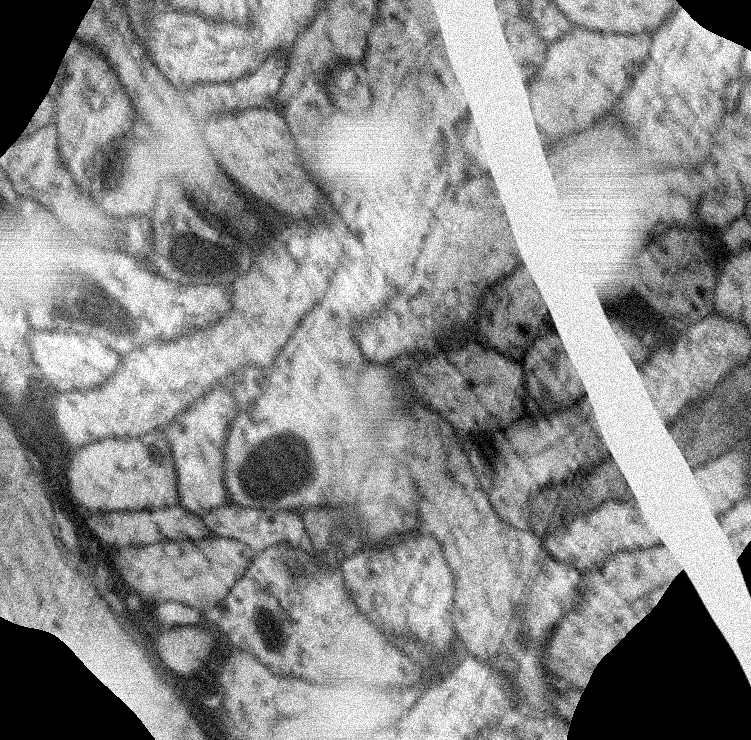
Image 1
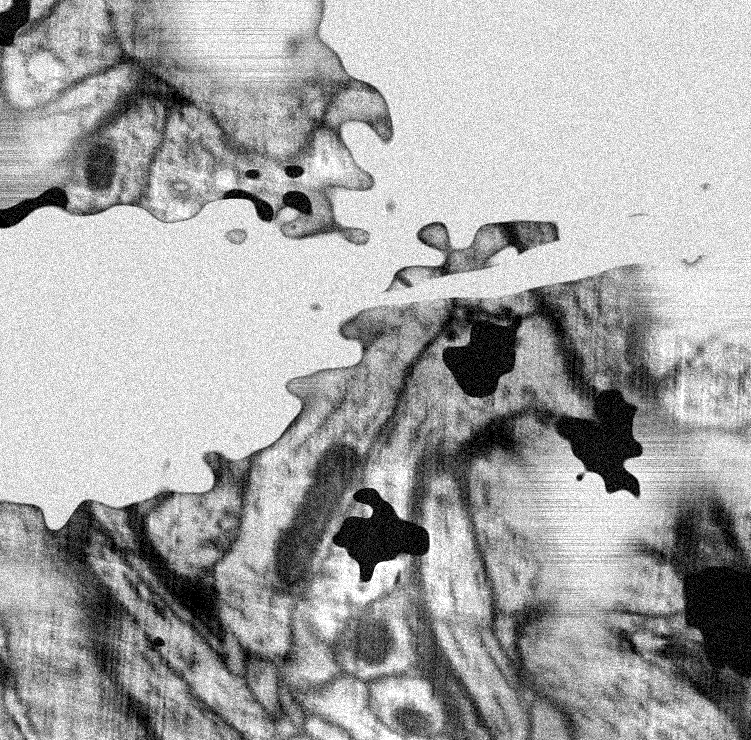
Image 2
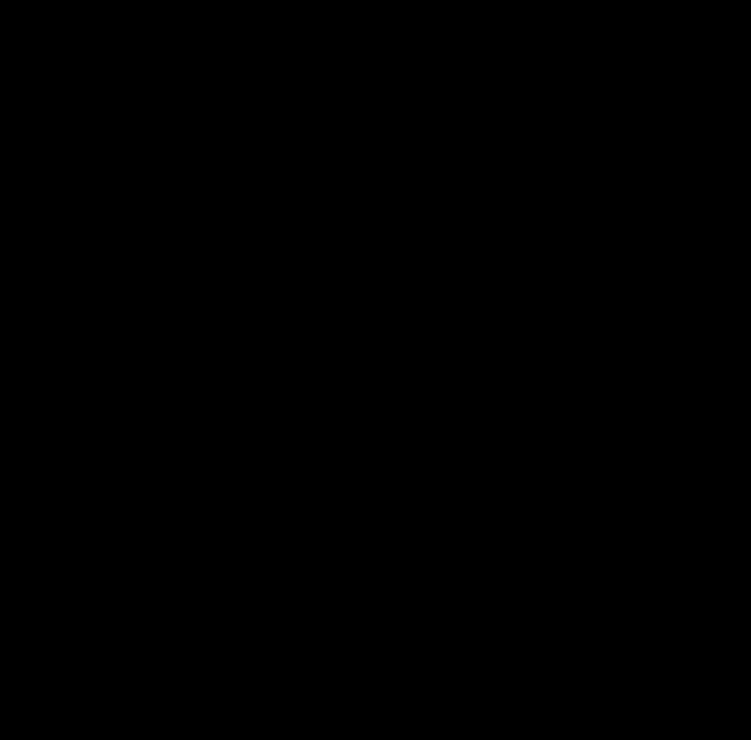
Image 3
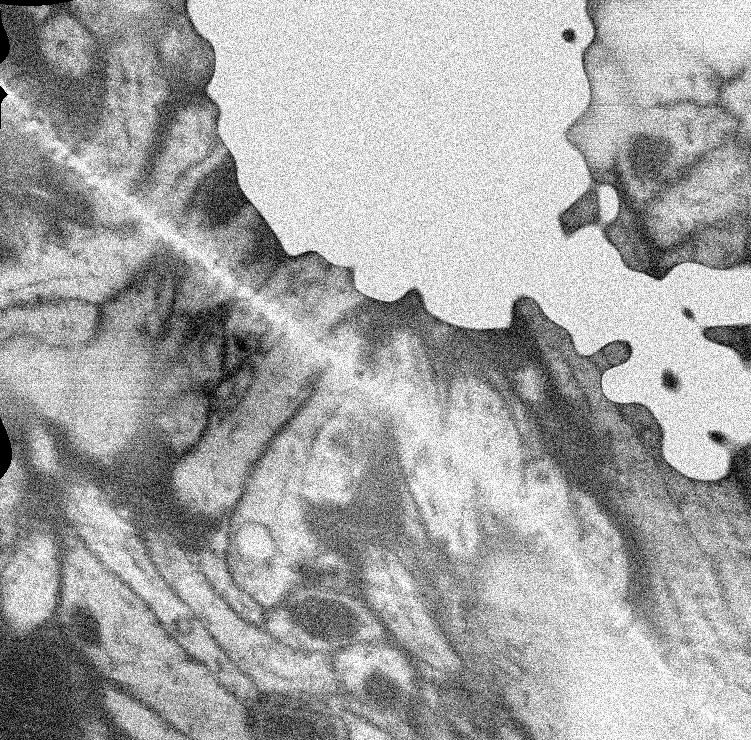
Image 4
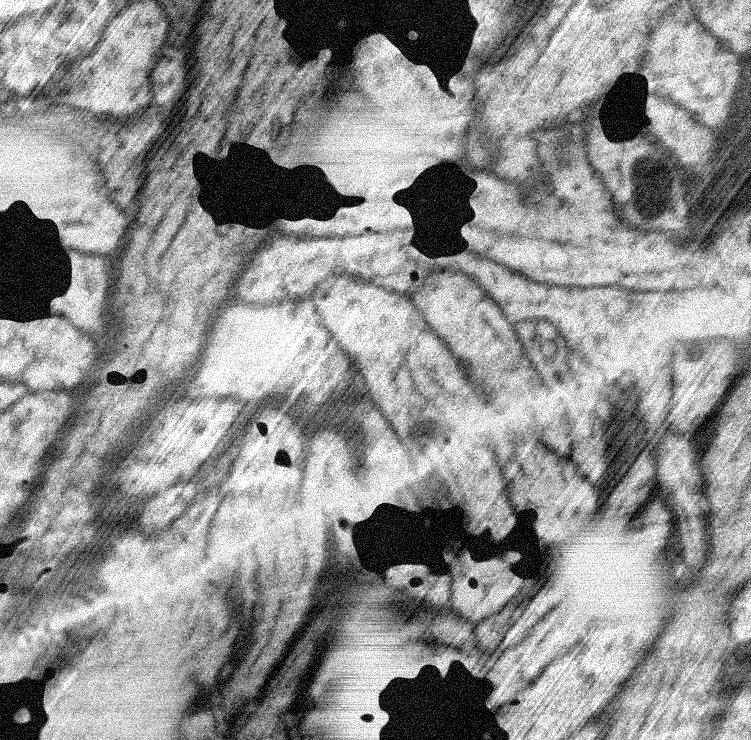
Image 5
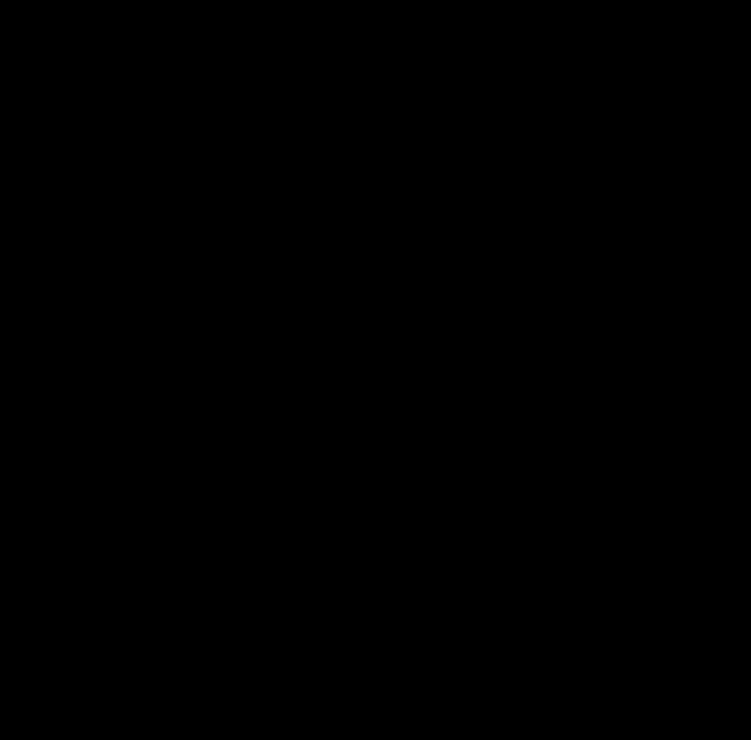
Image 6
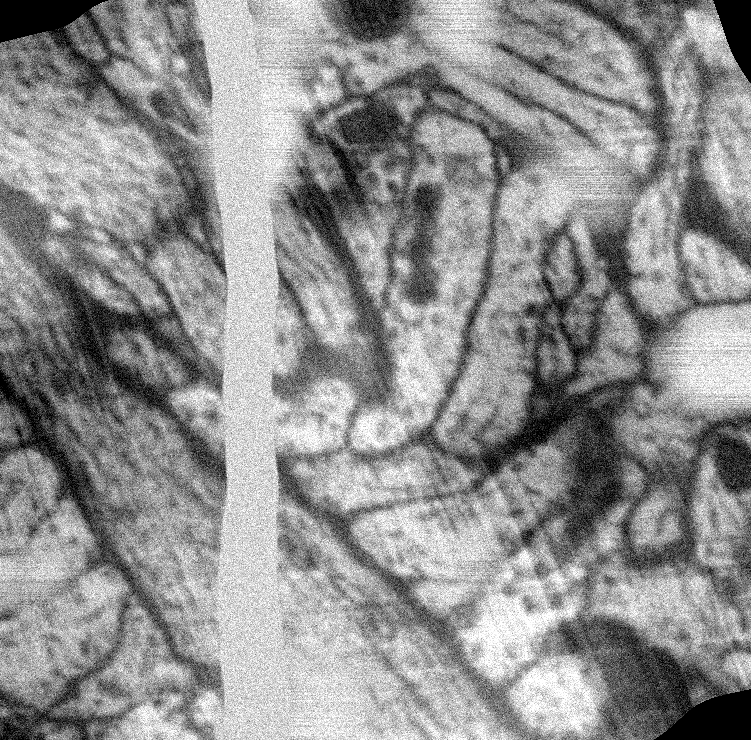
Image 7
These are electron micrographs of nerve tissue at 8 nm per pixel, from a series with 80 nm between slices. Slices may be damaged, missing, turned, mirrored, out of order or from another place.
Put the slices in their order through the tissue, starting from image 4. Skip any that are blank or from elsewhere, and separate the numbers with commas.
4, 7, 5, 2, 1

